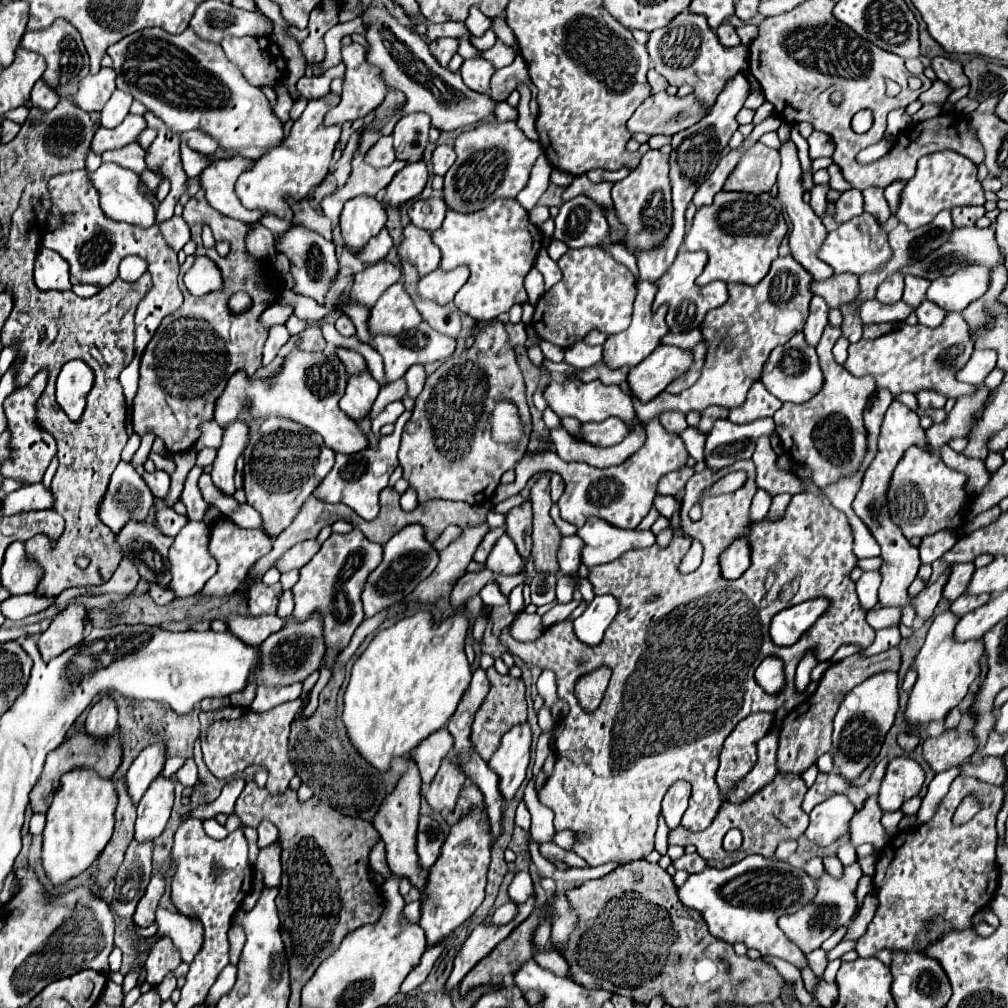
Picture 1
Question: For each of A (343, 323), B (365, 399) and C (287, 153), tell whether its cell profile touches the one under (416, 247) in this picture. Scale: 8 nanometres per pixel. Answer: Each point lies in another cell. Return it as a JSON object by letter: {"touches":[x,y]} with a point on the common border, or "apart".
{"A":"apart","B":"apart","C":"apart"}

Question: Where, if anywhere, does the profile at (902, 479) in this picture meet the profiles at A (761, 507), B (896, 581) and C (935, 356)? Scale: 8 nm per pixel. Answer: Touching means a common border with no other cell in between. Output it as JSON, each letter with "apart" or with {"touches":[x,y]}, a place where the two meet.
{"A":"apart","B":{"touches":[889,481]},"C":{"touches":[968,395]}}

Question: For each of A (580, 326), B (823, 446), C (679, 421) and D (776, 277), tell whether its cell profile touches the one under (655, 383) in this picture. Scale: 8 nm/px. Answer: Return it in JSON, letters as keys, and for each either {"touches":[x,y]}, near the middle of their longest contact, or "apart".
{"A":"apart","B":"apart","C":"apart","D":{"touches":[638,397]}}

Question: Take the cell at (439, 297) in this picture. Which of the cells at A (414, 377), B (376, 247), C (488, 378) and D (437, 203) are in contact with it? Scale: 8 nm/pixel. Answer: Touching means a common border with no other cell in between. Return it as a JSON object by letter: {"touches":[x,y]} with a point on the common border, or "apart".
{"A":"apart","B":"apart","C":"apart","D":"apart"}

